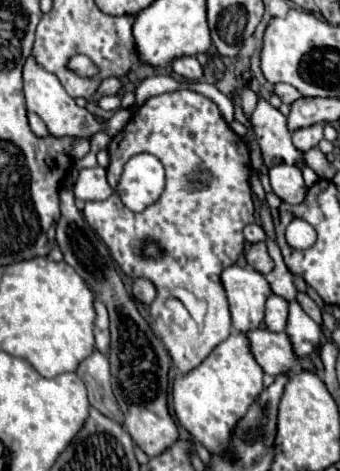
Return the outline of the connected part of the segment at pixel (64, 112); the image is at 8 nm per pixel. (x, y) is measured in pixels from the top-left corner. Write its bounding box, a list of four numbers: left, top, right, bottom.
[24,56,132,138]

